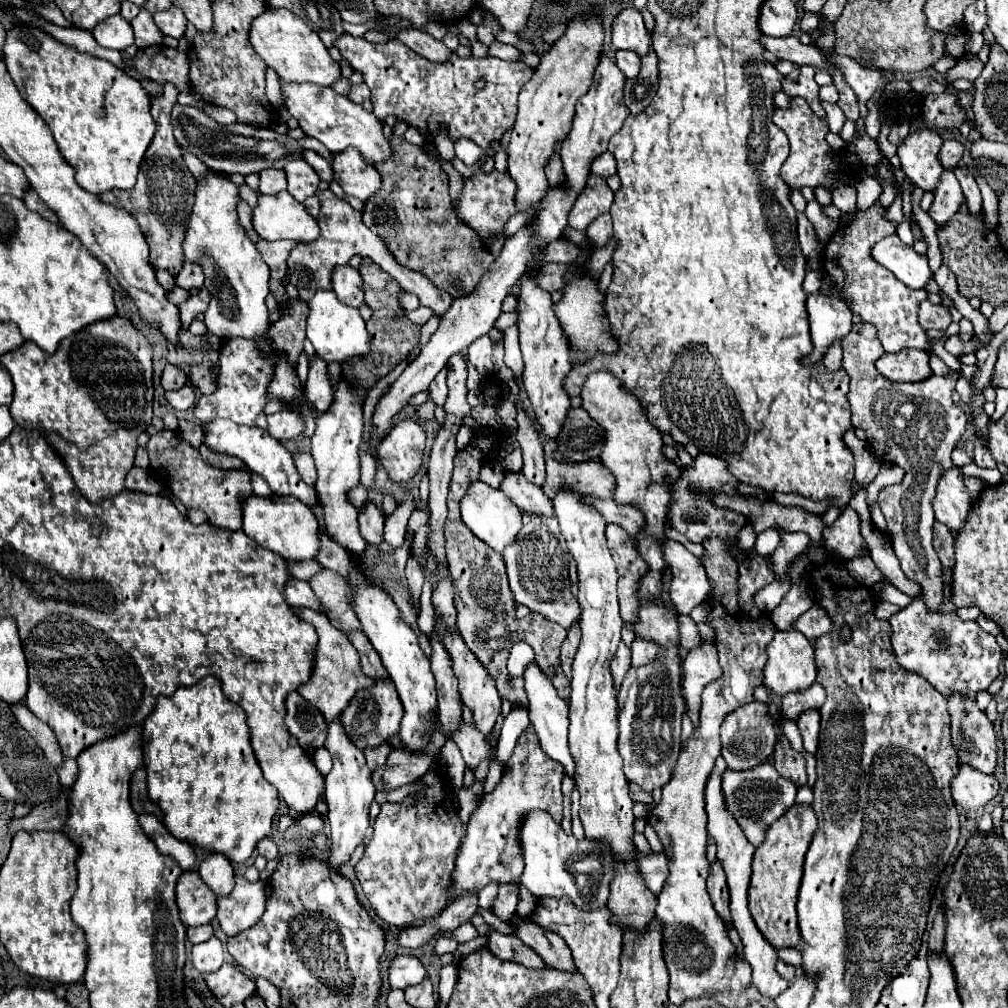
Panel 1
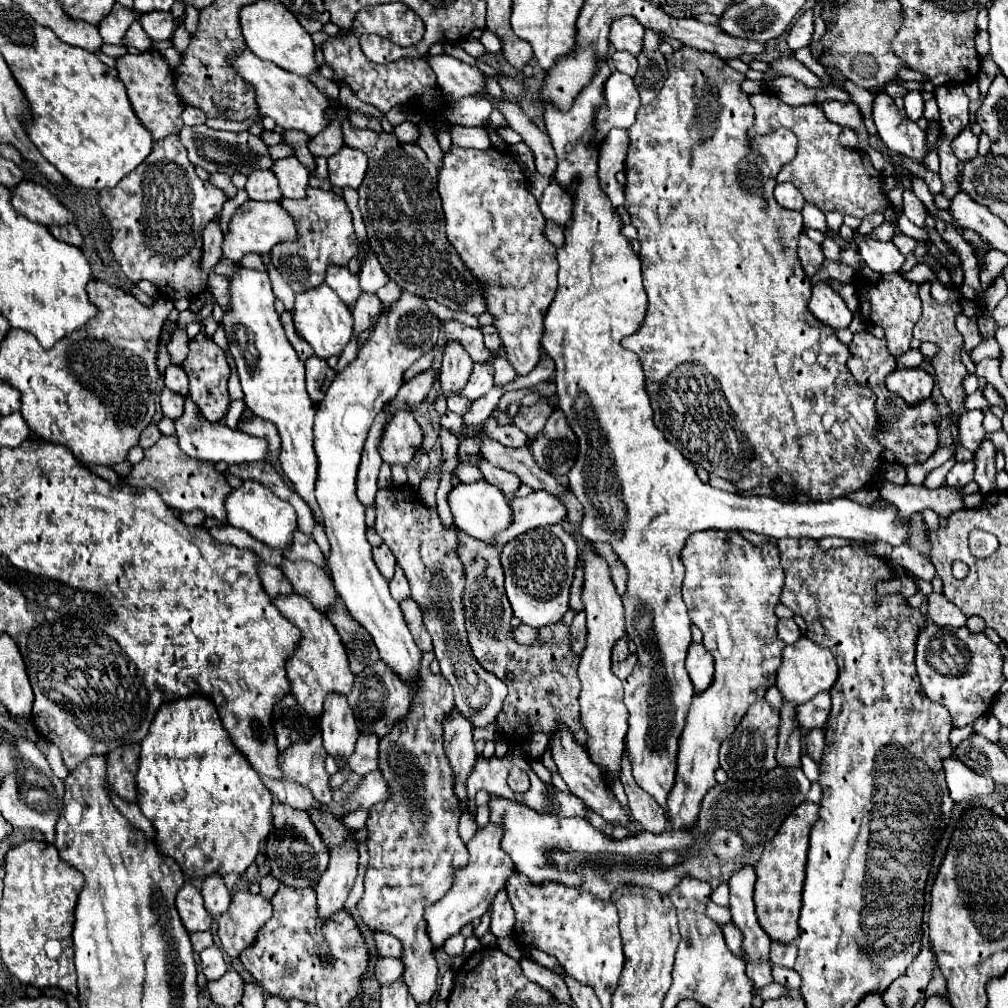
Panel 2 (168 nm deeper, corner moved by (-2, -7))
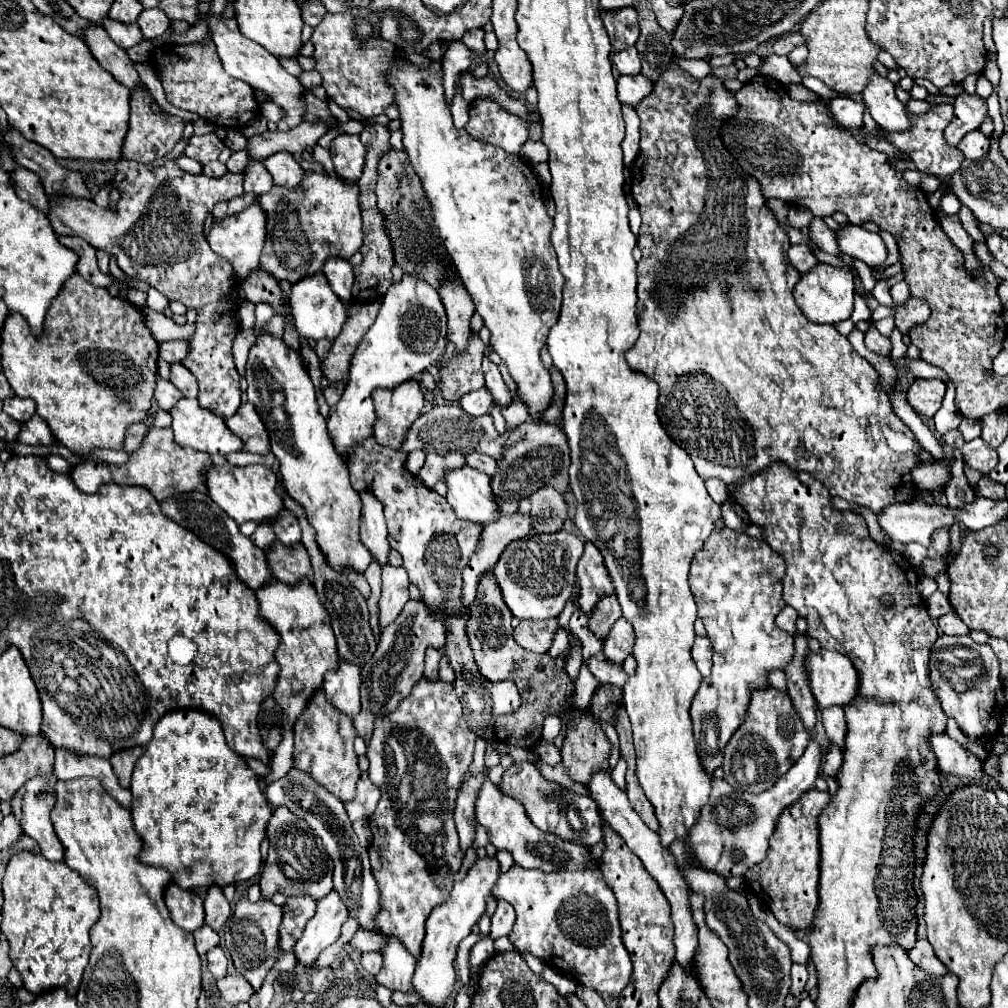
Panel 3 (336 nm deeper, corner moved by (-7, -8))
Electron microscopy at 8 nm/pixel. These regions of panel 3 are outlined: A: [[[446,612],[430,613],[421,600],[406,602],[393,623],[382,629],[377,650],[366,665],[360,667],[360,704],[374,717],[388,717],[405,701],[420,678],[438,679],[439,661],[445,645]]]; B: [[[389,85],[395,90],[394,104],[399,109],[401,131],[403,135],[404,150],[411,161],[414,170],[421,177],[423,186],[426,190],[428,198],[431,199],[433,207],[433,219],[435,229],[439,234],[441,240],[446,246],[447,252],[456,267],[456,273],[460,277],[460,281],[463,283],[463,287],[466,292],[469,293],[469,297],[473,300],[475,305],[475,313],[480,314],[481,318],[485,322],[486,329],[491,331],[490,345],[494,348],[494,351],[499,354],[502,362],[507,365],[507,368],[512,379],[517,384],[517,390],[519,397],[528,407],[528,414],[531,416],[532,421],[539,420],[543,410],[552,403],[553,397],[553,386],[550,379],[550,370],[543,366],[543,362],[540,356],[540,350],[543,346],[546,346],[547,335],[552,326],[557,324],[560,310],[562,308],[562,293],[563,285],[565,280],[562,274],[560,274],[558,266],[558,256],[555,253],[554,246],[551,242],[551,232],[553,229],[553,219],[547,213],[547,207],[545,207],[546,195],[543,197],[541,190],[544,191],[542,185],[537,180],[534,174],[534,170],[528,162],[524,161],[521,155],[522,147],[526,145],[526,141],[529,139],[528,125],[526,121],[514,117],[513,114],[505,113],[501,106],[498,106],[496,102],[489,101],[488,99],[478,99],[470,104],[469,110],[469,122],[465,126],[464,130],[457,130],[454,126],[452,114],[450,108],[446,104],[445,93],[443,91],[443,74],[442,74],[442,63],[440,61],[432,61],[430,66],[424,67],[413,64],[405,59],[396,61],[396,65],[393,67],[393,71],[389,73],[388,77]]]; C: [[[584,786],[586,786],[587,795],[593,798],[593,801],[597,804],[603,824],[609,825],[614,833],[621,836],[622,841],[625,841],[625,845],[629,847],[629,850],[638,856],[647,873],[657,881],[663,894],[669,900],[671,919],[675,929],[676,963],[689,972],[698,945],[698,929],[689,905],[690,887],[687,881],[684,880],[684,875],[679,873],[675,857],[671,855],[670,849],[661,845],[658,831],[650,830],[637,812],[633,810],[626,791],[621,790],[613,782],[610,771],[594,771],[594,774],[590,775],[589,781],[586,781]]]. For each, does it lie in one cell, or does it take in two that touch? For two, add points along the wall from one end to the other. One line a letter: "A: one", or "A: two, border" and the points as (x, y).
A: two, border (441, 649), (429, 646), (424, 651), (424, 676)
B: two, border (464, 130), (472, 137), (501, 147), (508, 153), (520, 154)
C: one

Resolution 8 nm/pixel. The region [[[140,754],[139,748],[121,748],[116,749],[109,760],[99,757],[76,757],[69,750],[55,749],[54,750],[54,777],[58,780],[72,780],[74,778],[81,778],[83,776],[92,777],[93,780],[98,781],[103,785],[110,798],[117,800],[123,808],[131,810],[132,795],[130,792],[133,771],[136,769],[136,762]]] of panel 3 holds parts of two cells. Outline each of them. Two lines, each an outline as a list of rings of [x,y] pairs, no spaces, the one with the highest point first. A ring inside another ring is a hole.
[[[121,748],[116,749],[108,760],[111,763],[114,774],[117,775],[121,787],[130,789],[133,771],[136,769],[139,754],[139,748]]]
[[[54,750],[54,777],[58,780],[72,780],[83,776],[92,777],[103,785],[110,798],[117,800],[123,808],[131,810],[132,795],[130,789],[120,786],[111,763],[99,757],[76,757],[69,750]]]

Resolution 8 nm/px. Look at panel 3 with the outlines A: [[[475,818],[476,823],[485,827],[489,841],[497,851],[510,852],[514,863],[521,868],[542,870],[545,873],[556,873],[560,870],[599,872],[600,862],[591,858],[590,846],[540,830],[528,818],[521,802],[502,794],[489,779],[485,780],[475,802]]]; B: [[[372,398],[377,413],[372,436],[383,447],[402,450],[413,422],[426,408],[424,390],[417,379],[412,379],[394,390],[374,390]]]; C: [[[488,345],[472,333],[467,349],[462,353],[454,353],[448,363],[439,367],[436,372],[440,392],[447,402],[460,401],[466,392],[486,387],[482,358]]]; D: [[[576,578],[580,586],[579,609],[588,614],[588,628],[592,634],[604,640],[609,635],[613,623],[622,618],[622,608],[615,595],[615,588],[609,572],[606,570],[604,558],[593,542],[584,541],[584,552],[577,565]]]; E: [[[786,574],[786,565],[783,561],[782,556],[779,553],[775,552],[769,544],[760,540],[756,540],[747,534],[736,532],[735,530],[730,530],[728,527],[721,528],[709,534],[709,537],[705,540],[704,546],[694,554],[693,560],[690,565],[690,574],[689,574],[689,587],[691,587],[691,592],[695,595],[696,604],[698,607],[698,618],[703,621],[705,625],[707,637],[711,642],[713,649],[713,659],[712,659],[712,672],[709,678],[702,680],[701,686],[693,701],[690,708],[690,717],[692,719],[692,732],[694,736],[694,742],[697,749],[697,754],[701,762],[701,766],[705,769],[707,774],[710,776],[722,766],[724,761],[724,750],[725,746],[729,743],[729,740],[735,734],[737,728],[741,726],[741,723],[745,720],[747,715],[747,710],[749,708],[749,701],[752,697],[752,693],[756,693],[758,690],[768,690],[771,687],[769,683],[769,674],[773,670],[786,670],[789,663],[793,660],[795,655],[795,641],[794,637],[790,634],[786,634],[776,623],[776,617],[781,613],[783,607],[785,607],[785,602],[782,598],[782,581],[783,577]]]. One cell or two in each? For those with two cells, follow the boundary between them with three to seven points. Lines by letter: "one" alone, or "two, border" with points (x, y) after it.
A: one
B: one
C: one
D: two, border (614, 594), (602, 597), (593, 606), (588, 615)
E: one

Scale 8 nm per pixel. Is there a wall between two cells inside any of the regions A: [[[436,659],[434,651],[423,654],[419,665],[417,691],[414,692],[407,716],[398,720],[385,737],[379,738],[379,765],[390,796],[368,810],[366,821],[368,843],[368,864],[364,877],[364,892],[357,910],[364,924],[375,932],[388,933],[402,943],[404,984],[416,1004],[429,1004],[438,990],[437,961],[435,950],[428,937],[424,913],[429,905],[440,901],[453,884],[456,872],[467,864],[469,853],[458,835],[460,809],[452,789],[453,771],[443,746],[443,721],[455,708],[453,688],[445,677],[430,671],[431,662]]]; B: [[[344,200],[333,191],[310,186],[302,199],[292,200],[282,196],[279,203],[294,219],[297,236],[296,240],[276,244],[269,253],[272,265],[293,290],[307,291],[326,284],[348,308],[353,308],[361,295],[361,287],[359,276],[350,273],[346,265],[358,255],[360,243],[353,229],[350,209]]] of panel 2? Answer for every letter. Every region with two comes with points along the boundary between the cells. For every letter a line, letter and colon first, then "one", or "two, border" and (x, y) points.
A: one
B: two, border (345, 266), (332, 263), (325, 270), (325, 283)

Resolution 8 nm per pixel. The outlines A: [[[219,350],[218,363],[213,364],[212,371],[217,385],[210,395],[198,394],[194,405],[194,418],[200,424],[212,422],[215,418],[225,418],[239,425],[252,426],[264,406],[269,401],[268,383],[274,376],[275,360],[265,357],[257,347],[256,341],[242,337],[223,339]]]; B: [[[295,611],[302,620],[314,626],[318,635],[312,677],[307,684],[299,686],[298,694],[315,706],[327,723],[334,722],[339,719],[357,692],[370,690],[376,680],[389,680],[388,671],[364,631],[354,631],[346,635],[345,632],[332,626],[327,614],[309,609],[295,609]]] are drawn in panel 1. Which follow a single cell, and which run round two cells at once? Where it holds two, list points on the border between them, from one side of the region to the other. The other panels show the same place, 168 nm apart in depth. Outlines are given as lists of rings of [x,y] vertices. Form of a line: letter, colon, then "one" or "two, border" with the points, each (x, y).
A: one
B: two, border (347, 635), (349, 642), (359, 657), (361, 671), (374, 681)

